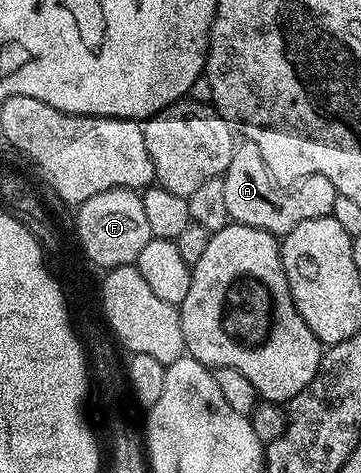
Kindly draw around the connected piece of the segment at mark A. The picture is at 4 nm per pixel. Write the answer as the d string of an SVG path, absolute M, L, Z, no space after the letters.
M248 139L235 143L232 162L228 162L228 170L222 173L221 178L231 221L271 232L279 238L296 230L300 222L334 215L336 198L339 196L336 186L332 186L332 182L328 182L324 174L312 174L297 186L275 184L269 170L264 166L260 146Z

